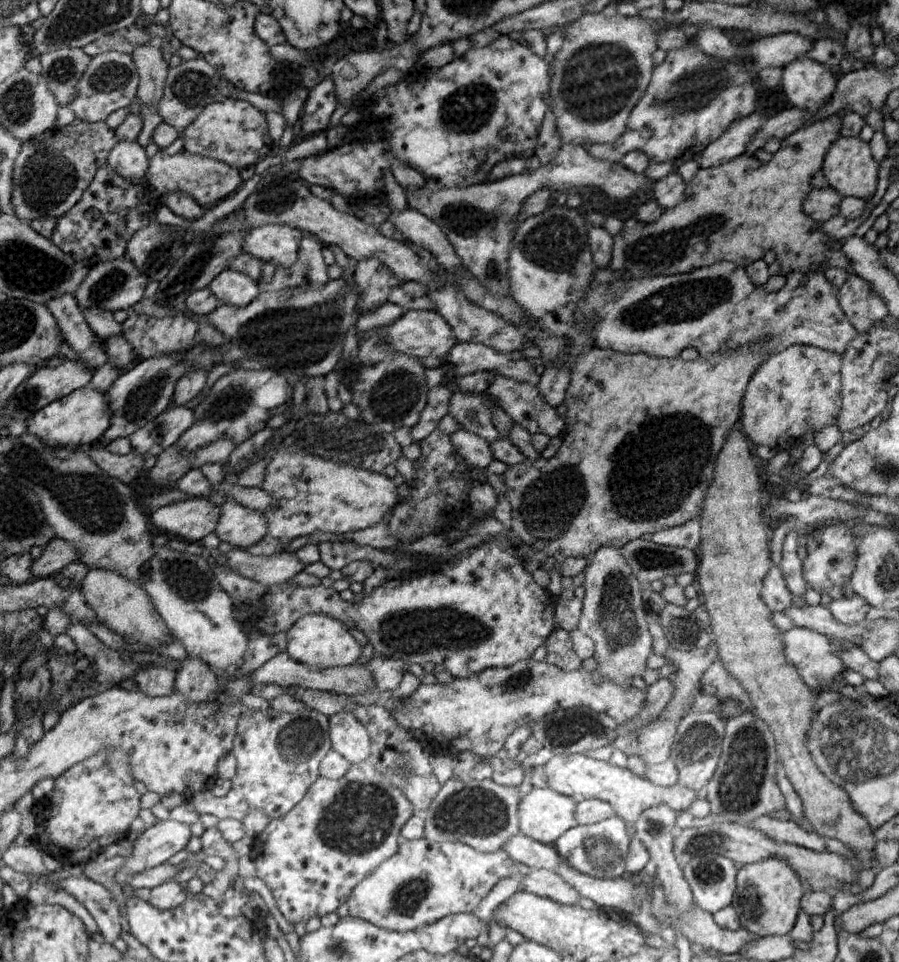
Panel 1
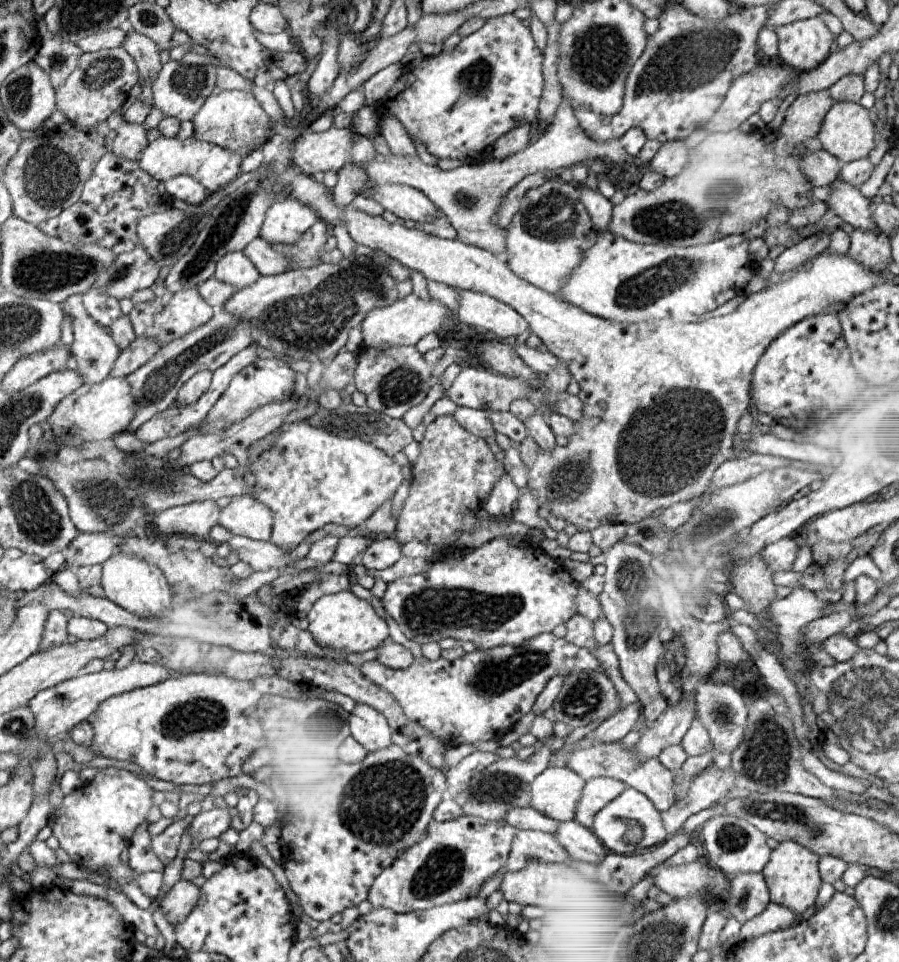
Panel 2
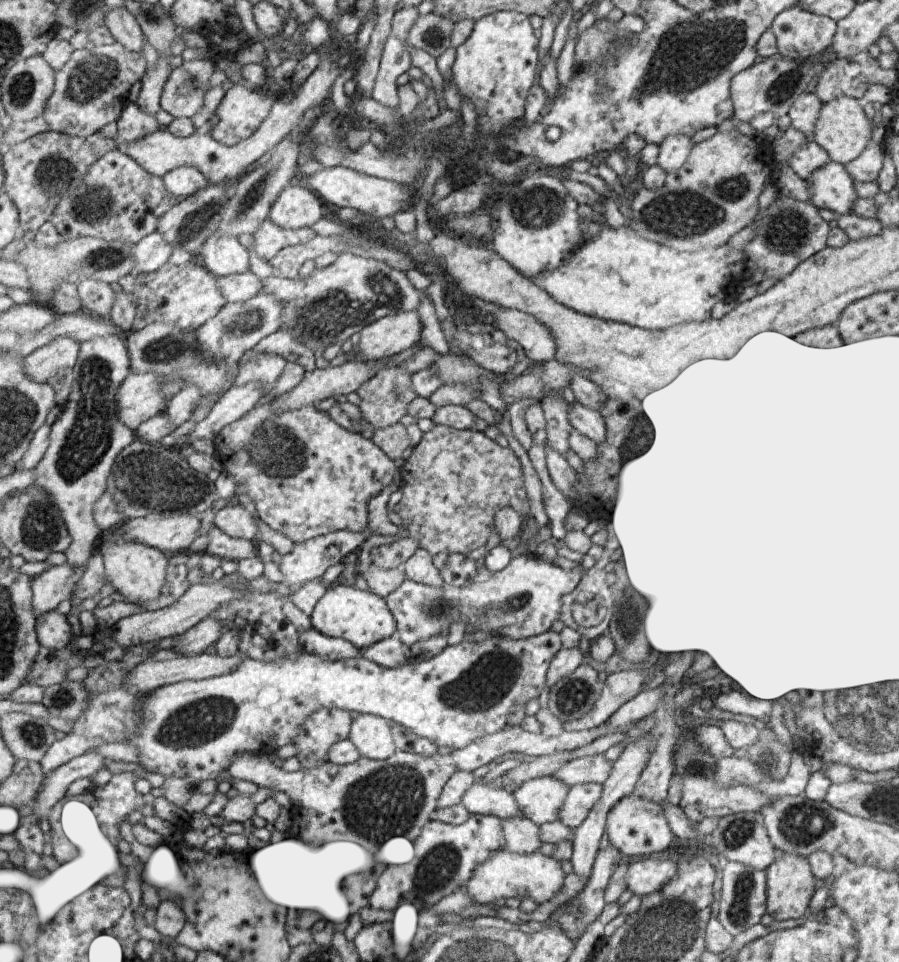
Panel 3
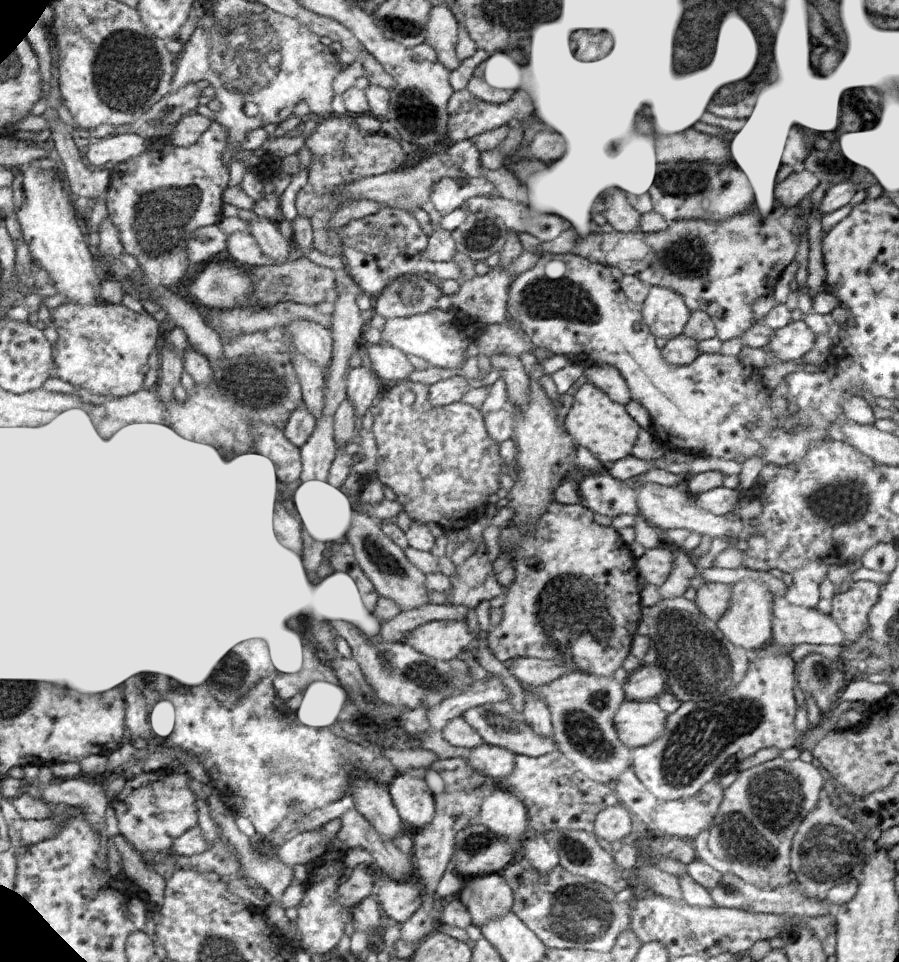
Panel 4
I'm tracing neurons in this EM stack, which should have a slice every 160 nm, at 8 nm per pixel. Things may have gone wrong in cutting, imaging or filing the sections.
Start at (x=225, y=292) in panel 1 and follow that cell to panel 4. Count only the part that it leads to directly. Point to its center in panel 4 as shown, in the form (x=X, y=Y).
(x=503, y=813)

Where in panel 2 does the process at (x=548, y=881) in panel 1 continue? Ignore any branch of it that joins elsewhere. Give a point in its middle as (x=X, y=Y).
(x=530, y=846)

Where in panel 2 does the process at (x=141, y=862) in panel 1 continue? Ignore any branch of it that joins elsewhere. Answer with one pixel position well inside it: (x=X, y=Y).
(x=206, y=825)

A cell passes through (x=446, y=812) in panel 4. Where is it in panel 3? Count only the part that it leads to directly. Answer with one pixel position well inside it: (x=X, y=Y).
(x=270, y=240)

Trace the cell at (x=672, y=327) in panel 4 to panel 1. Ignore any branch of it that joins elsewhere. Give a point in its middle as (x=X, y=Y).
(x=349, y=738)

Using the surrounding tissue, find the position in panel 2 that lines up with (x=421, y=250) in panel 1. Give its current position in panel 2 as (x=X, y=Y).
(x=426, y=231)

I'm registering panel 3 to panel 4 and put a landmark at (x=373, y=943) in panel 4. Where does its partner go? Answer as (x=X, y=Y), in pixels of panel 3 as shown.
(x=243, y=61)

